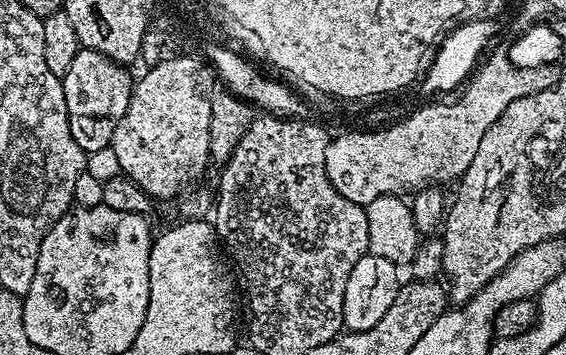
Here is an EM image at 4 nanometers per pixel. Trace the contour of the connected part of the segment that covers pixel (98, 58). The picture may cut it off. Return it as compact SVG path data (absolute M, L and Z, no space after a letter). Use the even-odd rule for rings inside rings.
M80 48L72 65L69 66L69 71L61 79L65 91L67 114L76 122L95 121L91 125L92 130L79 128L74 130L75 142L88 154L94 155L99 149L98 143L94 141L95 133L99 133L103 129L103 125L99 121L108 121L108 123L120 121L129 107L133 77L130 77L127 72L128 70L124 66L110 61L105 55L92 49Z

